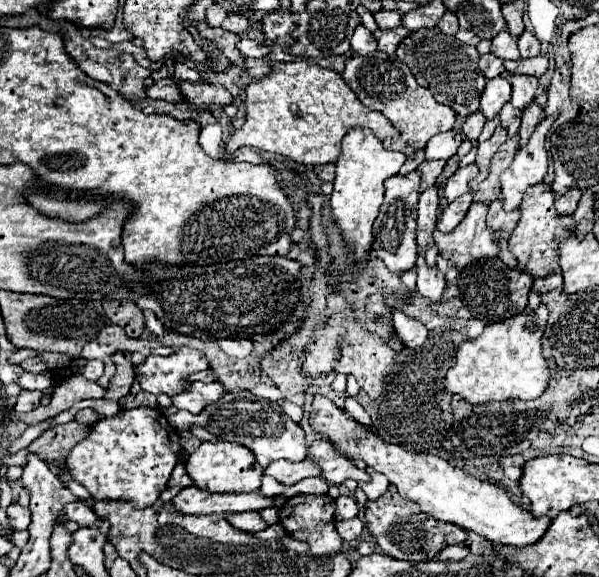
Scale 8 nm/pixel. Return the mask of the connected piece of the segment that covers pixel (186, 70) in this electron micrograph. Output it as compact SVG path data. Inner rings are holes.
M176 63L174 65L176 67L176 71L174 71L174 77L178 79L178 81L202 81L202 77L200 77L200 73L196 71L196 69L192 69L192 67L188 67L186 63Z

